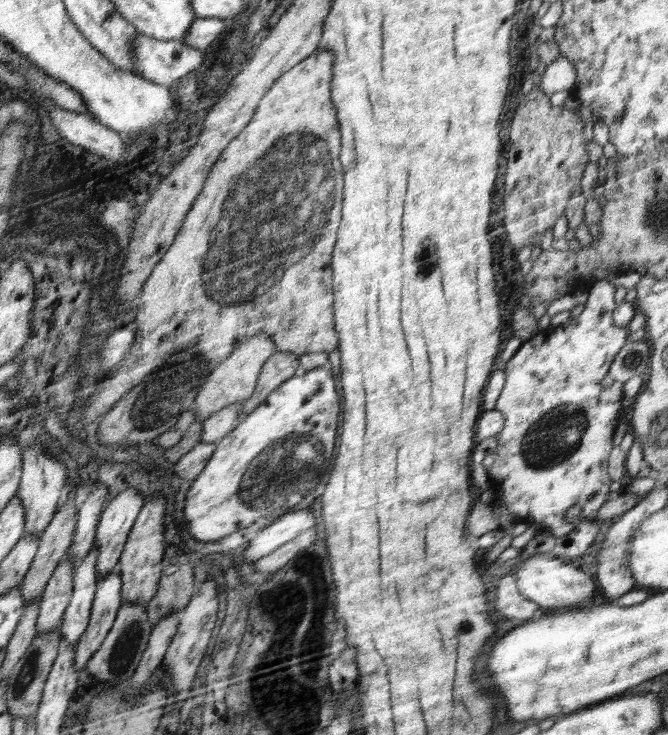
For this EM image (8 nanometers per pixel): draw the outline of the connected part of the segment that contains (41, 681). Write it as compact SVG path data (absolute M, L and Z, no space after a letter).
M60 627L54 629L46 635L38 636L34 644L28 649L23 659L16 665L9 678L8 704L10 712L16 718L29 716L34 718L39 713L45 695L46 683L48 682L49 672L60 654L62 646L62 633Z

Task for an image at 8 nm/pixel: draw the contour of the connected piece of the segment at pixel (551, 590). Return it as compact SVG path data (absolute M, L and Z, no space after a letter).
M546 554L528 558L512 573L517 576L520 592L542 608L571 610L591 606L598 586L595 576L587 570L574 570L570 564Z

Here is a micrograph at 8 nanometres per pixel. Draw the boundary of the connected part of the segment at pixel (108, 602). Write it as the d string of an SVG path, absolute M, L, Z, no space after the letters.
M114 568L97 582L88 627L75 646L74 661L76 661L77 668L85 668L113 629L118 611L123 604L121 592L122 576L118 568Z

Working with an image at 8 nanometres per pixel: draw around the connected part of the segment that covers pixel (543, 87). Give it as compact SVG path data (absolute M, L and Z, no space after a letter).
M560 55L554 62L547 62L539 89L550 96L564 90L570 92L574 83L576 83L576 70L572 61Z

